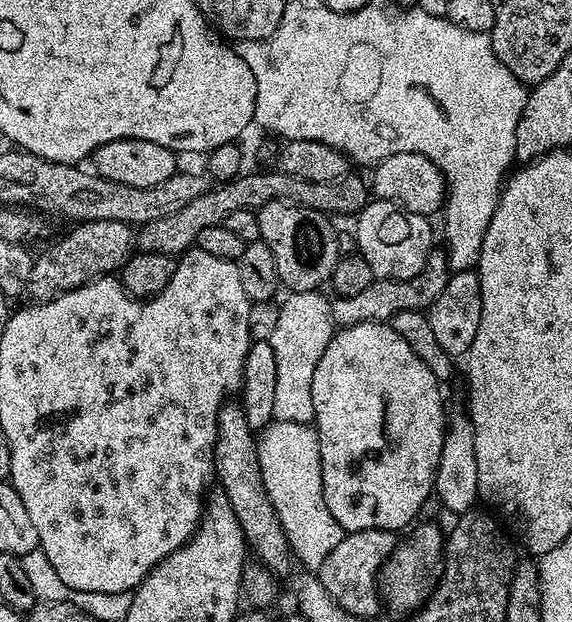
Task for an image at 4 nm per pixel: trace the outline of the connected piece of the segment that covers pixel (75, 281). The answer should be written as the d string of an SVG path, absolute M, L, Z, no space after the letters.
M86 222L69 227L69 232L61 240L56 240L41 256L32 261L30 278L24 292L32 302L53 300L63 292L74 290L101 276L119 273L128 257L134 252L134 228L122 222Z

